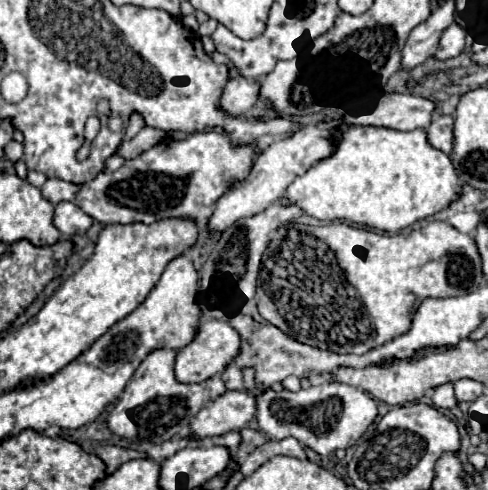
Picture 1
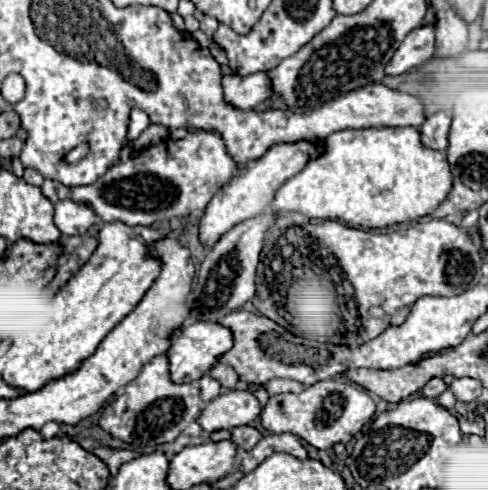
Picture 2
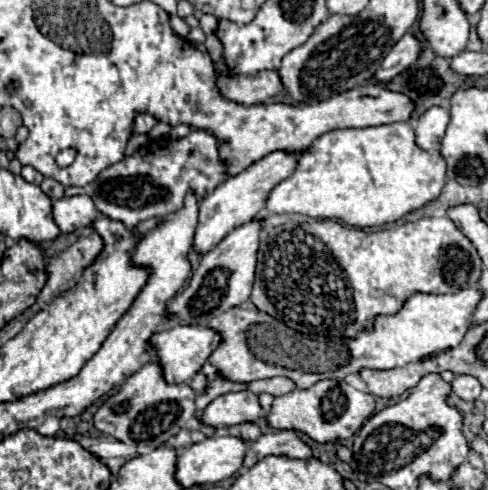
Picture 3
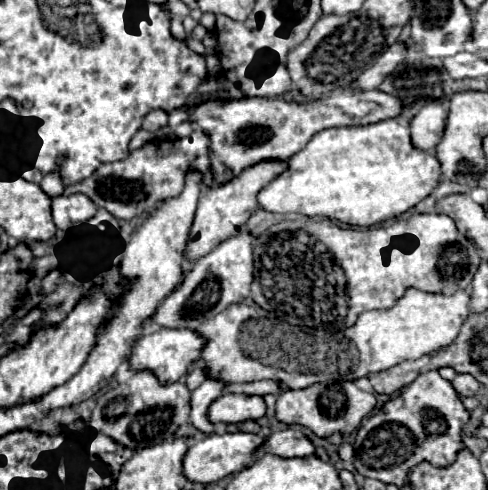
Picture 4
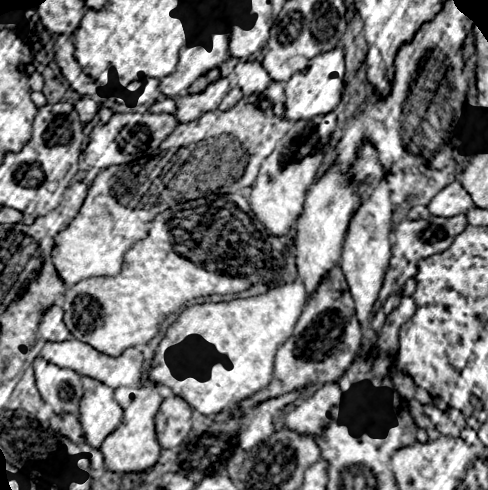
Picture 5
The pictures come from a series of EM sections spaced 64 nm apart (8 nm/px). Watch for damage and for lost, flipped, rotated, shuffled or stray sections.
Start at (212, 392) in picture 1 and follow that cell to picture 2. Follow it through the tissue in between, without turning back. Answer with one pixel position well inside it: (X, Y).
(210, 389)

